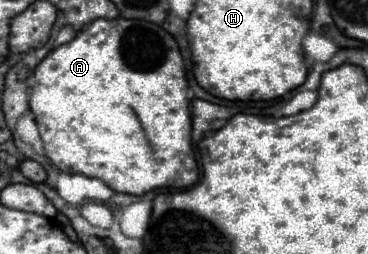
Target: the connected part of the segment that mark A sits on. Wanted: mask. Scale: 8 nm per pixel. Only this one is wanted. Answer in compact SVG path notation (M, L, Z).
M114 18L114 20L94 20L90 26L82 28L68 44L62 44L54 48L34 70L36 84L30 92L30 110L36 118L46 156L52 160L52 164L62 172L72 174L84 174L90 178L102 180L106 186L110 186L114 192L134 194L142 196L156 188L188 188L199 180L199 167L192 148L192 118L190 118L190 100L188 100L188 82L184 74L182 56L178 50L176 40L158 24L146 22L146 20L126 20L126 18Z

